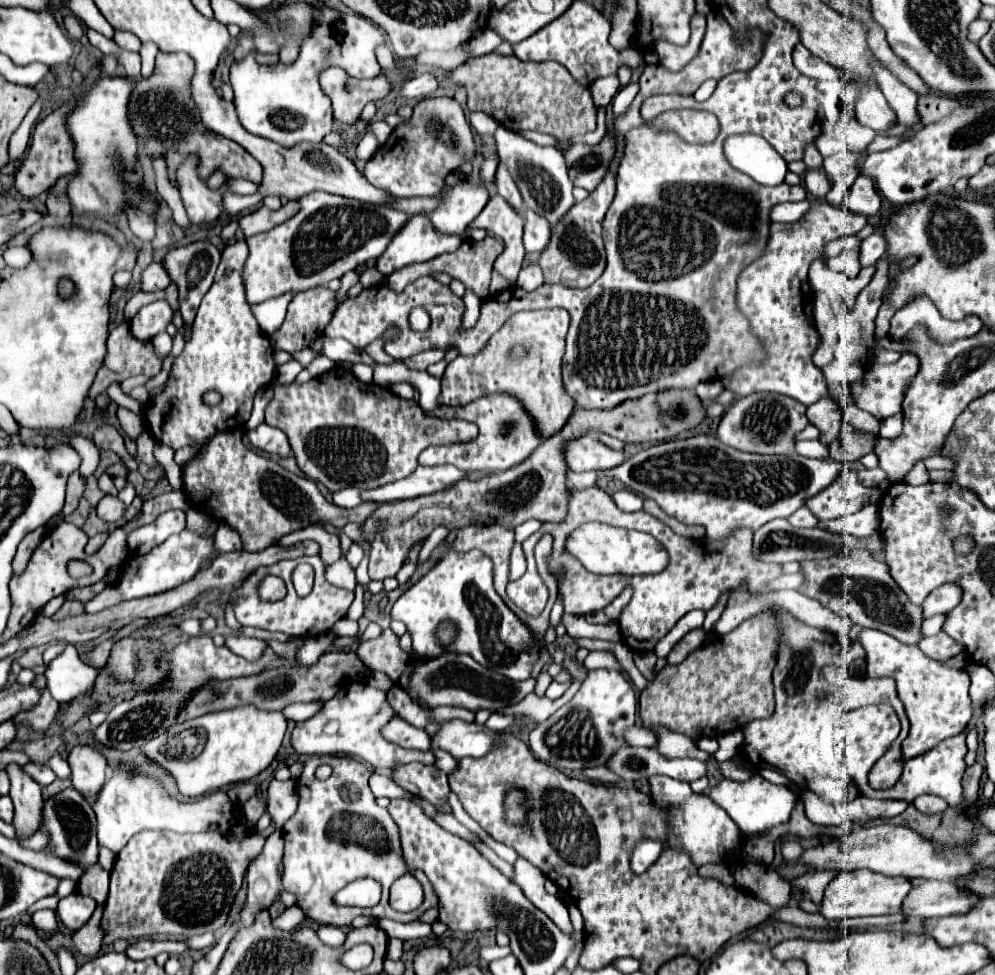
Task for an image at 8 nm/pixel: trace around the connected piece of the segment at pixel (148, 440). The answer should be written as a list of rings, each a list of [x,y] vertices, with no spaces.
[[[144,431],[144,433],[136,439],[136,445],[138,445],[138,457],[140,457],[146,465],[154,467],[154,465],[156,465],[156,459],[154,459],[154,455],[152,455],[152,447],[154,447],[152,435],[148,435],[148,431]]]

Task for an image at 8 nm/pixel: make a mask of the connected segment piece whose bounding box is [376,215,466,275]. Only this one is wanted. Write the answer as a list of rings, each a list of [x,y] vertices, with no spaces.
[[[410,215],[410,219],[406,221],[406,227],[402,227],[402,231],[398,231],[398,235],[394,235],[394,239],[390,241],[390,247],[386,247],[386,251],[382,253],[382,257],[378,257],[378,271],[384,275],[390,275],[410,263],[424,263],[430,261],[438,255],[444,253],[454,253],[462,241],[466,239],[466,233],[462,235],[438,235],[438,231],[434,231],[430,227],[430,219],[426,219],[424,215]]]

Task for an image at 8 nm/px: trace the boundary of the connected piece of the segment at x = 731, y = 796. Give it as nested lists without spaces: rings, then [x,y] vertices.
[[[754,773],[748,781],[732,781],[732,779],[722,779],[716,787],[710,789],[708,797],[720,805],[732,821],[740,827],[742,833],[764,833],[780,823],[786,823],[790,819],[790,813],[796,803],[796,795],[790,787],[784,785],[774,785],[766,781],[760,773]]]

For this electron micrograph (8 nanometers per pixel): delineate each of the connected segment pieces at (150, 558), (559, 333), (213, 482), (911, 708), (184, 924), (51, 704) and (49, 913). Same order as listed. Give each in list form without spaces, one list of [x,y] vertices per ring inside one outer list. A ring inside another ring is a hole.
[[[184,529],[178,535],[168,537],[162,545],[154,547],[148,555],[144,557],[132,557],[126,561],[126,573],[122,577],[120,587],[108,587],[102,593],[94,595],[90,601],[84,603],[84,611],[86,613],[98,613],[106,607],[118,605],[120,601],[128,601],[128,599],[140,599],[140,597],[148,597],[148,595],[158,595],[162,591],[170,591],[172,587],[180,587],[182,583],[190,581],[198,569],[200,563],[212,553],[214,547],[214,539],[212,537],[200,537],[188,529]]]
[[[564,309],[514,313],[490,339],[484,351],[474,357],[458,355],[452,363],[448,363],[442,375],[442,393],[438,397],[438,405],[466,405],[490,393],[514,395],[522,405],[526,405],[526,413],[536,421],[542,439],[556,435],[556,431],[562,431],[574,409],[572,397],[564,391],[560,371],[568,323],[570,315]],[[516,345],[526,349],[526,357],[510,359],[510,353]]]
[[[240,429],[222,431],[222,433],[214,435],[214,439],[210,439],[210,443],[206,443],[206,447],[202,447],[202,455],[198,455],[198,459],[188,461],[182,467],[182,491],[184,491],[192,509],[204,511],[218,523],[226,523],[234,531],[238,531],[238,535],[242,539],[242,547],[246,551],[262,551],[270,545],[276,545],[284,535],[304,529],[308,525],[320,525],[320,527],[334,525],[336,529],[342,529],[346,523],[362,523],[378,507],[376,503],[360,503],[354,509],[340,509],[340,507],[328,503],[324,499],[324,495],[318,491],[314,481],[310,481],[306,477],[298,477],[298,475],[282,469],[276,461],[250,451],[242,443]]]
[[[862,629],[858,643],[866,651],[868,677],[892,677],[898,685],[898,697],[904,703],[910,721],[910,733],[902,741],[902,761],[922,755],[946,737],[966,729],[972,717],[972,701],[968,697],[970,677],[964,669],[946,667],[940,661],[926,657],[918,645],[898,643],[898,639],[874,629]]]
[[[142,831],[134,835],[128,845],[116,855],[110,873],[110,895],[104,905],[102,925],[106,929],[106,945],[116,939],[144,939],[152,935],[194,937],[206,931],[216,931],[226,923],[230,905],[242,885],[244,873],[264,847],[264,837],[250,835],[244,841],[228,839],[218,831],[196,835],[180,835],[174,831]]]
[[[44,673],[36,675],[34,683],[38,683],[38,687],[42,687],[42,699],[38,699],[36,707],[32,707],[30,711],[22,711],[22,715],[14,715],[14,719],[18,719],[18,723],[28,723],[30,729],[36,733],[44,733],[52,725],[52,721],[60,709],[60,703],[52,699],[52,695],[46,687]]]
[[[42,909],[32,915],[32,923],[42,929],[42,931],[56,931],[58,921],[56,921],[56,911],[54,909]]]

